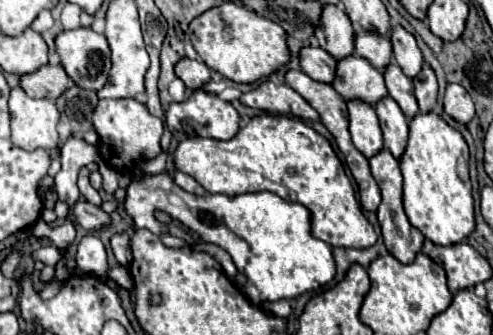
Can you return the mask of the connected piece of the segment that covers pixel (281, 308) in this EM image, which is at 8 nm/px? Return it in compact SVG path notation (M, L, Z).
M278 300L278 302L274 302L274 304L266 304L266 310L270 312L270 314L274 314L274 316L278 316L278 318L288 318L290 316L290 304L286 302L286 300Z

